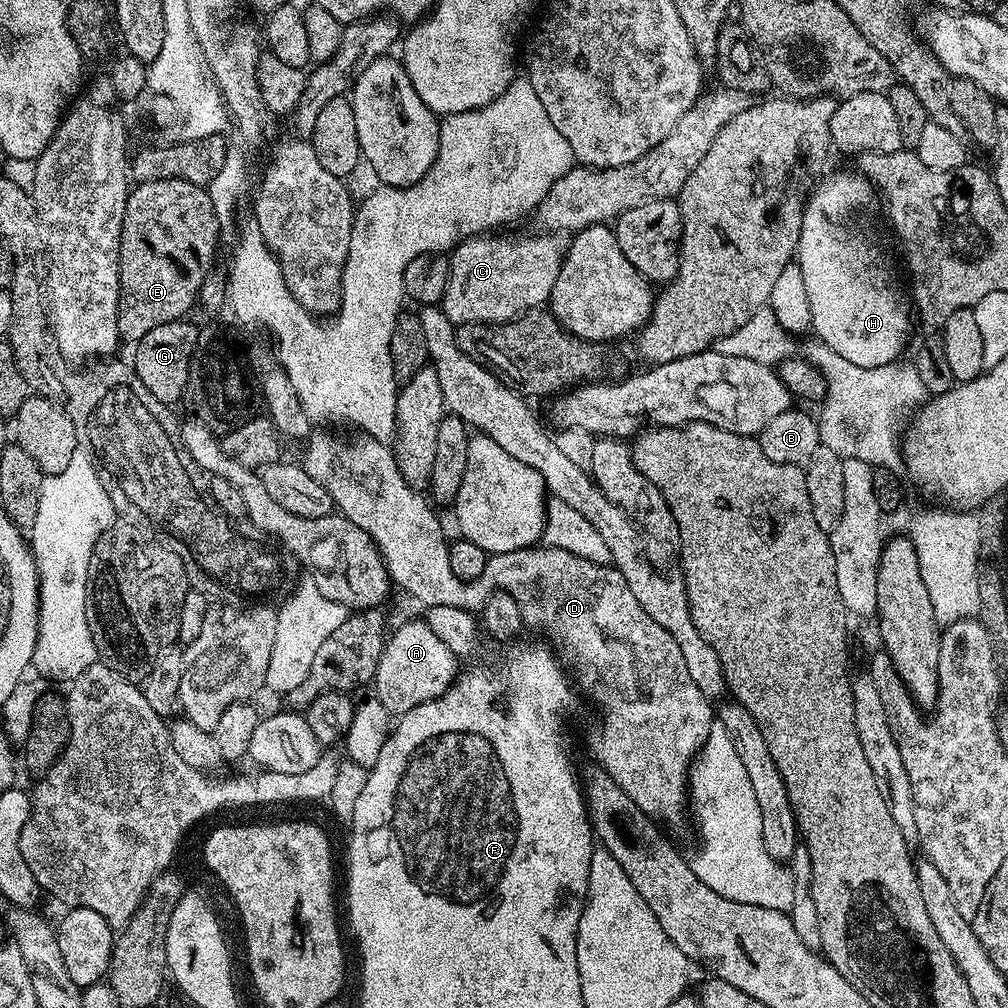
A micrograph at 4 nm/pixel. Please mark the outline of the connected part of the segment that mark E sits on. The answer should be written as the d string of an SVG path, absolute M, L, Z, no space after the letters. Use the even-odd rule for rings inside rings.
M155 180L154 182L146 182L139 186L133 187L128 193L128 201L126 202L126 210L124 211L124 221L122 222L122 230L126 230L126 234L130 232L134 238L140 240L140 248L144 244L146 252L144 252L144 260L138 260L136 264L126 264L120 262L120 309L118 310L118 330L120 331L121 341L139 342L146 334L150 334L150 330L154 330L154 326L162 326L166 322L174 322L175 320L187 317L188 311L191 310L192 304L197 303L200 288L205 280L209 279L212 268L212 259L216 256L216 243L220 240L220 227L222 221L217 216L212 199L208 193L207 187L195 184L194 182L186 182L185 180Z

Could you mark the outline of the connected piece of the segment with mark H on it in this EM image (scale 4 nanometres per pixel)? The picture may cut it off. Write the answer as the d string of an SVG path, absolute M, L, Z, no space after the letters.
M859 171L852 172L836 172L833 176L828 176L816 189L812 192L812 197L802 204L800 217L802 218L802 226L800 227L800 237L798 238L798 246L794 257L795 263L800 265L802 270L802 282L806 282L806 298L810 298L810 318L812 319L811 331L826 346L830 346L830 350L834 350L834 354L842 354L842 358L846 358L846 362L854 362L854 366L862 366L863 368L873 368L874 366L886 366L887 364L897 363L901 359L900 356L904 352L904 347L908 344L908 335L912 332L912 320L914 324L914 312L910 307L909 297L902 289L896 285L896 276L887 268L886 265L880 264L880 248L864 233L864 228L860 225L860 219L863 218L864 212L868 212L872 208L872 203L878 200L877 189L872 187L870 181L865 176L861 176Z

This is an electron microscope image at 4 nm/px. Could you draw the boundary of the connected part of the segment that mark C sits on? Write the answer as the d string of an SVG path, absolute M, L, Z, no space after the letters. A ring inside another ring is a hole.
M500 234L461 240L451 249L450 278L442 309L446 318L455 326L506 324L551 301L562 259L562 248L552 241L555 239L548 234L516 236L513 240L496 235Z

